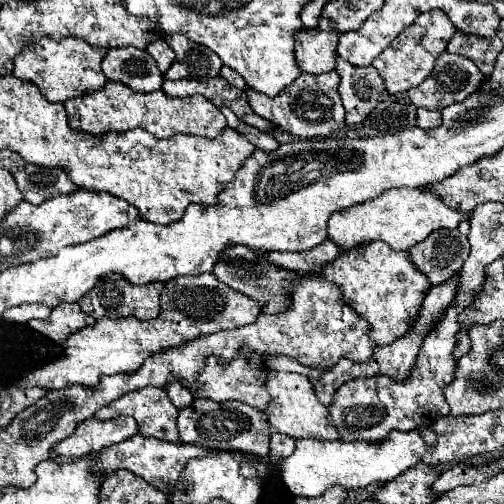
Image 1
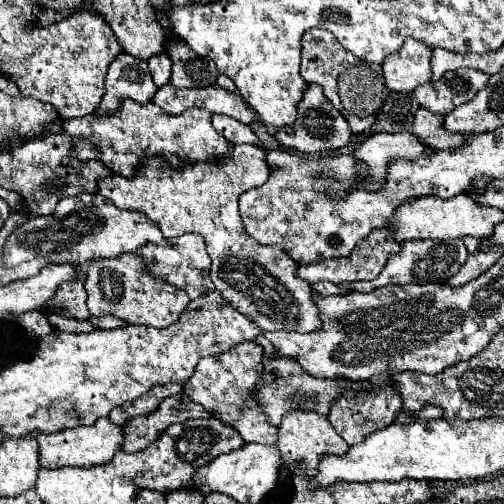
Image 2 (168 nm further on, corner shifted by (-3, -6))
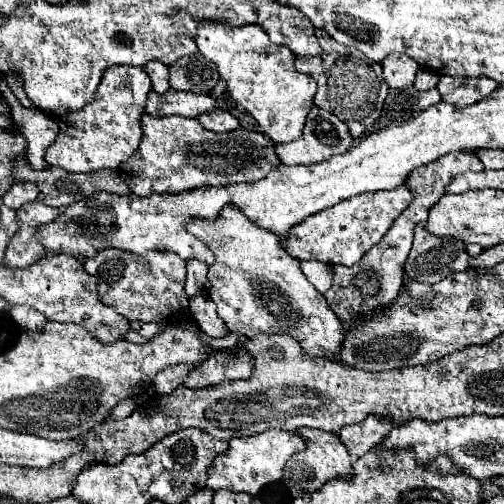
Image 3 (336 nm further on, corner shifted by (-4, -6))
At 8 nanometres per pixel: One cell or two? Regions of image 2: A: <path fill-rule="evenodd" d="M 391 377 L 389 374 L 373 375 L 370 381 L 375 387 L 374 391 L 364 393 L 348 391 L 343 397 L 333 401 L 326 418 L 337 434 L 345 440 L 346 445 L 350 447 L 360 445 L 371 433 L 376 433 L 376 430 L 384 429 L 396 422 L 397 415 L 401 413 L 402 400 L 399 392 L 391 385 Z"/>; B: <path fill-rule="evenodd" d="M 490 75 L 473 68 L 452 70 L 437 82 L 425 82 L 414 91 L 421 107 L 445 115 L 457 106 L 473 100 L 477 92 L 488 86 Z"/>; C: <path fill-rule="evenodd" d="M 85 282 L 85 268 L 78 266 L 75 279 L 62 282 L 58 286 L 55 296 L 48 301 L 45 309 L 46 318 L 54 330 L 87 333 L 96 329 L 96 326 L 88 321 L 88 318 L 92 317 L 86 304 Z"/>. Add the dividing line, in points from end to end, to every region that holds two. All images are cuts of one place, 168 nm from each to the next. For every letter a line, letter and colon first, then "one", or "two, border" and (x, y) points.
A: one
B: one
C: two, border (47, 314), (56, 313), (66, 317), (87, 320)

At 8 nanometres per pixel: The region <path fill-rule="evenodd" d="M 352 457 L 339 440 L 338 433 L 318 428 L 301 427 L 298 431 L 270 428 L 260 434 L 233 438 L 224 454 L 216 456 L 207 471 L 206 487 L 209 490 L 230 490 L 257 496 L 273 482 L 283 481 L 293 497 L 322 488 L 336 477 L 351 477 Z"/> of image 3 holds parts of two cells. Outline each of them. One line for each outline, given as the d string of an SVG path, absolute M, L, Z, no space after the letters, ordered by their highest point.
M304 426L298 429L298 435L304 440L306 448L289 458L287 465L284 465L282 479L293 497L314 492L326 485L330 479L352 476L352 457L346 446L339 440L338 433Z
M270 428L260 434L243 438L233 438L224 454L216 456L207 471L206 487L209 490L230 490L257 496L261 490L273 482L283 479L284 465L293 454L305 450L306 444L298 431Z

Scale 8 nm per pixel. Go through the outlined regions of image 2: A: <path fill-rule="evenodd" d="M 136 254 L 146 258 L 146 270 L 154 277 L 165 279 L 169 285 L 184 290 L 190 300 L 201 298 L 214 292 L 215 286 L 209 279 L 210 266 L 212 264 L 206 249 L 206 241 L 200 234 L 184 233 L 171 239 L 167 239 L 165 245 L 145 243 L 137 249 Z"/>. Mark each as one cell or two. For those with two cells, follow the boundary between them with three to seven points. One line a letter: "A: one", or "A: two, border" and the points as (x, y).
A: one

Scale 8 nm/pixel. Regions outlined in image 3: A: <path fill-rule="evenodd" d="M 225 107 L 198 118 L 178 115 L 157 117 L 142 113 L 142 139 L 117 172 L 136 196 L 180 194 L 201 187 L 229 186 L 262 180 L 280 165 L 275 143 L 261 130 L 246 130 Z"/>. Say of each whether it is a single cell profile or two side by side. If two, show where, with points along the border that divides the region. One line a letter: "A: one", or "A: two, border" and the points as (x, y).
A: two, border (197, 118), (197, 121), (203, 127), (216, 132), (231, 131), (241, 127)

